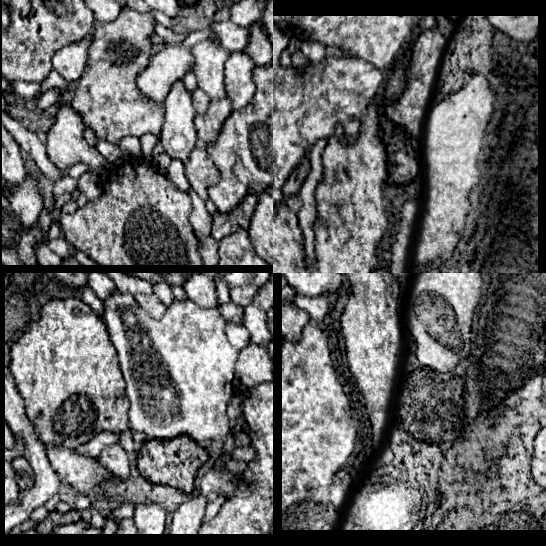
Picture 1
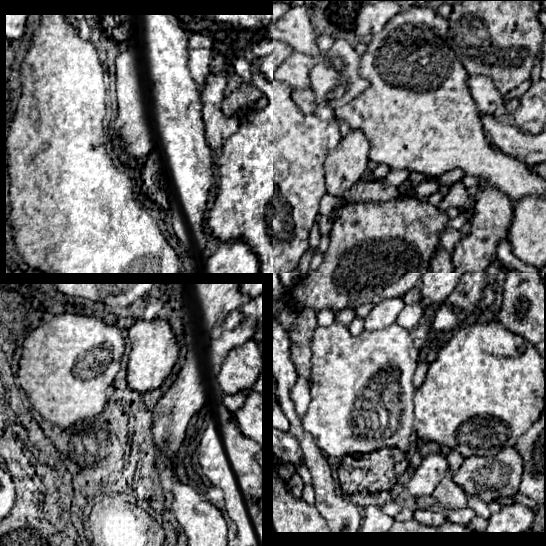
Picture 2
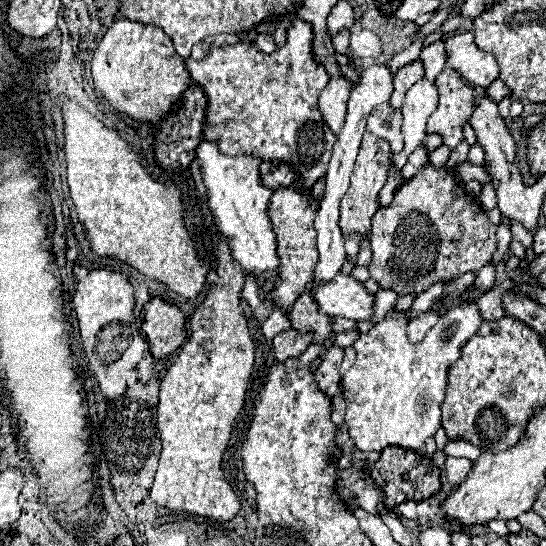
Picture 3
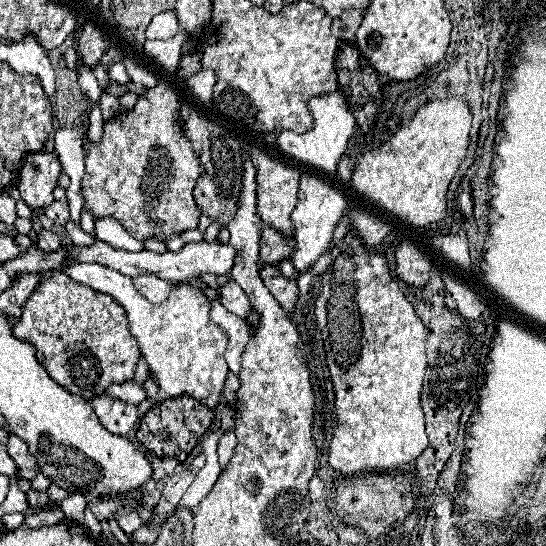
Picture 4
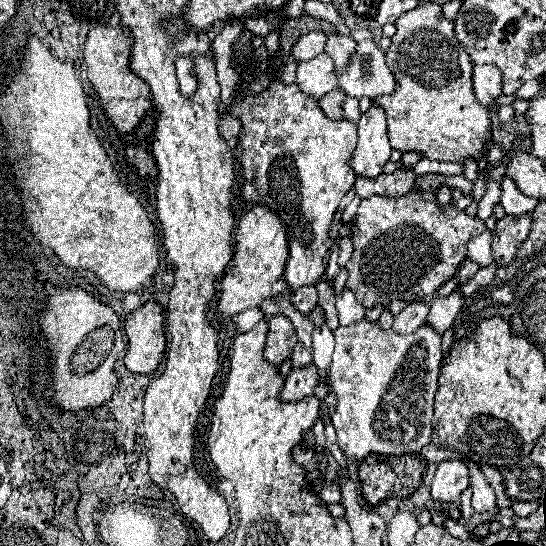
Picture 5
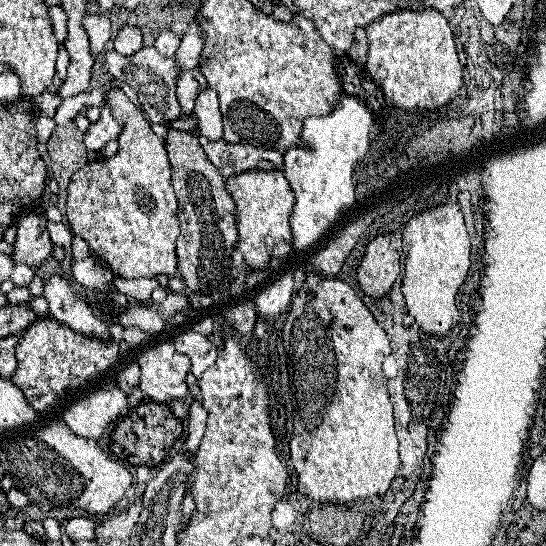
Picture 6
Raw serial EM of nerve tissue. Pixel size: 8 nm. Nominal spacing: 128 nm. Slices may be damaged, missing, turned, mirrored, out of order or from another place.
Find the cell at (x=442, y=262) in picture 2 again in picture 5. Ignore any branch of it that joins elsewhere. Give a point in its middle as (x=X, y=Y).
(x=469, y=268)

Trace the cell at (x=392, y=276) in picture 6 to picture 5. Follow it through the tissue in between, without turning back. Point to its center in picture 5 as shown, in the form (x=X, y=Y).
(x=146, y=346)

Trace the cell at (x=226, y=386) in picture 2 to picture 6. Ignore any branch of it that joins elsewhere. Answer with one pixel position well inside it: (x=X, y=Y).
(x=242, y=315)

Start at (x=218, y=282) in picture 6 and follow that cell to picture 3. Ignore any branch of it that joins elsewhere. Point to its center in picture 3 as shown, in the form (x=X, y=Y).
(x=371, y=173)

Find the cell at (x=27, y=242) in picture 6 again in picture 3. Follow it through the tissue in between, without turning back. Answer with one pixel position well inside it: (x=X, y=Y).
(x=516, y=201)

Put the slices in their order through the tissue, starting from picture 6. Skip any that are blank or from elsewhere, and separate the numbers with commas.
6, 4, 3, 1, 5, 2

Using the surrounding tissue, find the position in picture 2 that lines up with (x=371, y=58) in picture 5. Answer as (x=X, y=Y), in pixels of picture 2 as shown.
(x=356, y=62)

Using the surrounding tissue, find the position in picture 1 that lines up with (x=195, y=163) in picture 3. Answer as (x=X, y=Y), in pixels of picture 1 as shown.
(x=365, y=169)

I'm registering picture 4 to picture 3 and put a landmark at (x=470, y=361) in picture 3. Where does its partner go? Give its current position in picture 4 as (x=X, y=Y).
(x=105, y=319)

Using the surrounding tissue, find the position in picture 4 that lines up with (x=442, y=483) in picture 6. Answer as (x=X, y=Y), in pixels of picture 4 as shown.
(x=472, y=449)

